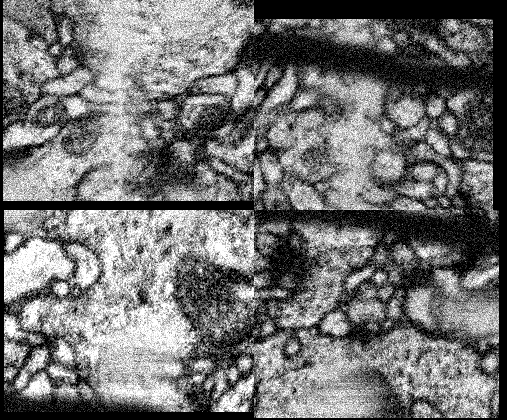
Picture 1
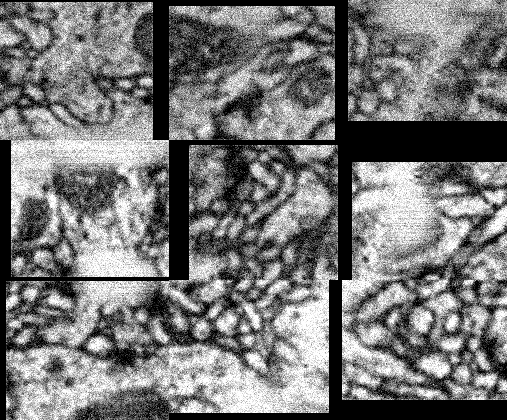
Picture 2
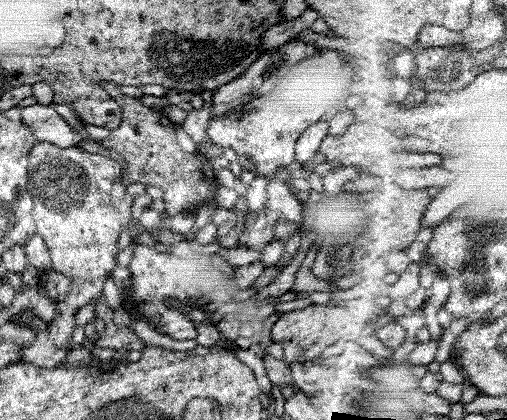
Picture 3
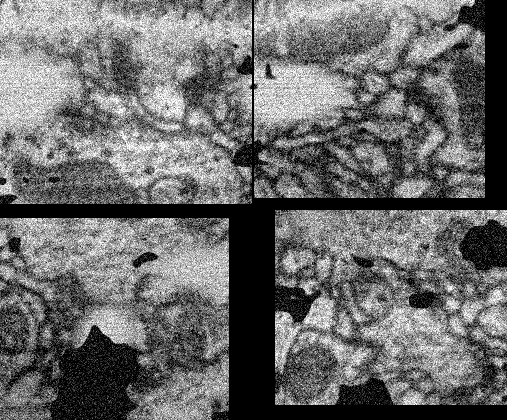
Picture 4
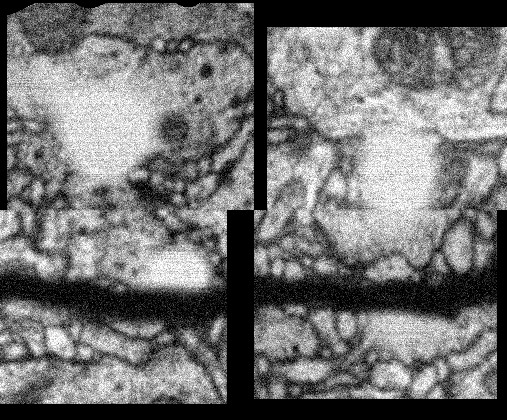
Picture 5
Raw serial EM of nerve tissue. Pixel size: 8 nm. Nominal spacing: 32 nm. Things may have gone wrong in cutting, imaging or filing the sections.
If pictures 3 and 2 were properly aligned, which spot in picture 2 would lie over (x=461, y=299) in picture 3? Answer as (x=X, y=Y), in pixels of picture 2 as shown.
(x=489, y=284)

